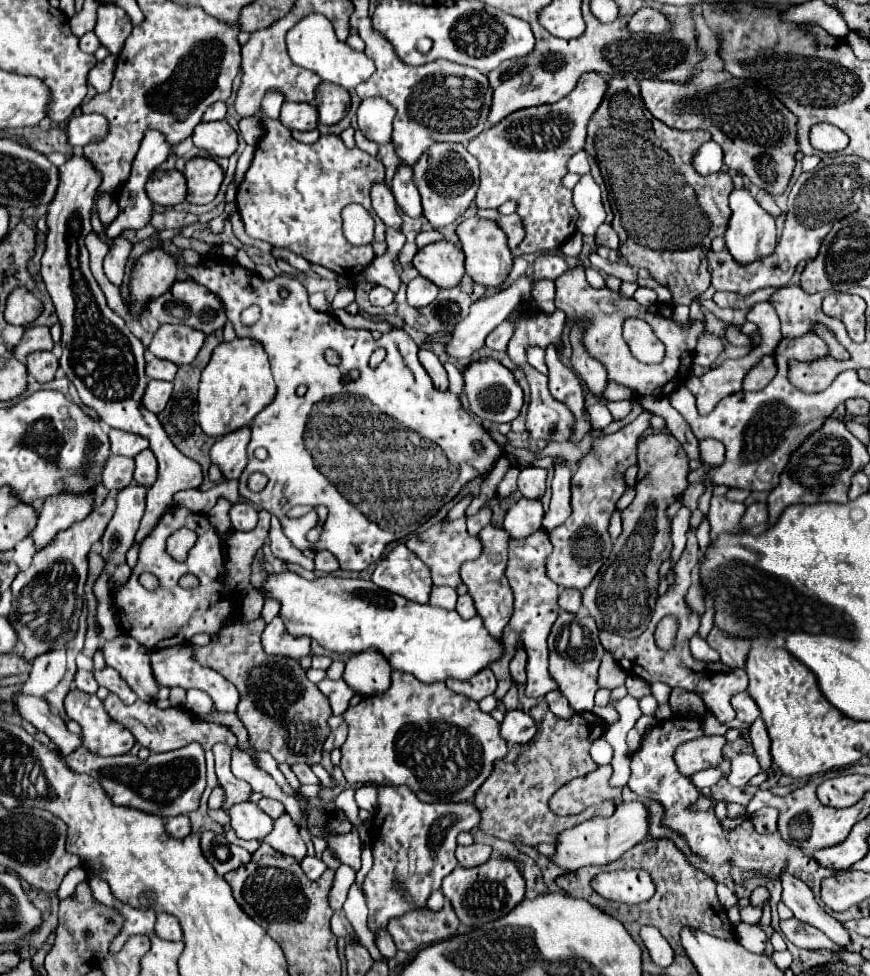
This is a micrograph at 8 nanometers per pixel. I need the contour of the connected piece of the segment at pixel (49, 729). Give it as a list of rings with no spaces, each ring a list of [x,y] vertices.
[[[20,693],[14,697],[14,707],[28,723],[32,723],[38,731],[46,733],[64,757],[82,745],[82,737],[68,731],[66,721],[50,711],[48,701],[44,697]]]

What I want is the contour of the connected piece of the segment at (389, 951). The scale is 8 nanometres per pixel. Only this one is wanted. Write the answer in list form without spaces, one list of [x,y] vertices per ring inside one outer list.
[[[378,929],[376,931],[378,933],[378,939],[376,939],[376,945],[378,945],[378,949],[380,949],[380,953],[382,955],[386,955],[386,959],[392,959],[394,955],[396,955],[396,945],[394,945],[394,941],[392,941],[392,935],[386,931],[386,929]]]

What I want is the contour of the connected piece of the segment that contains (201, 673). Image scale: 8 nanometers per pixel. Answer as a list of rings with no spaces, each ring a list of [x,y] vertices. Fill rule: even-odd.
[[[190,645],[152,651],[152,671],[154,671],[154,677],[156,677],[160,687],[182,687],[182,689],[192,689],[194,687],[194,689],[200,689],[200,691],[208,693],[218,711],[236,711],[236,705],[238,705],[236,687],[210,667],[204,667],[198,661],[194,661]]]

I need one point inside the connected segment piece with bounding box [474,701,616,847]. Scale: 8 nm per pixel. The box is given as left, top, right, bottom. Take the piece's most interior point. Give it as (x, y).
(513, 804)

